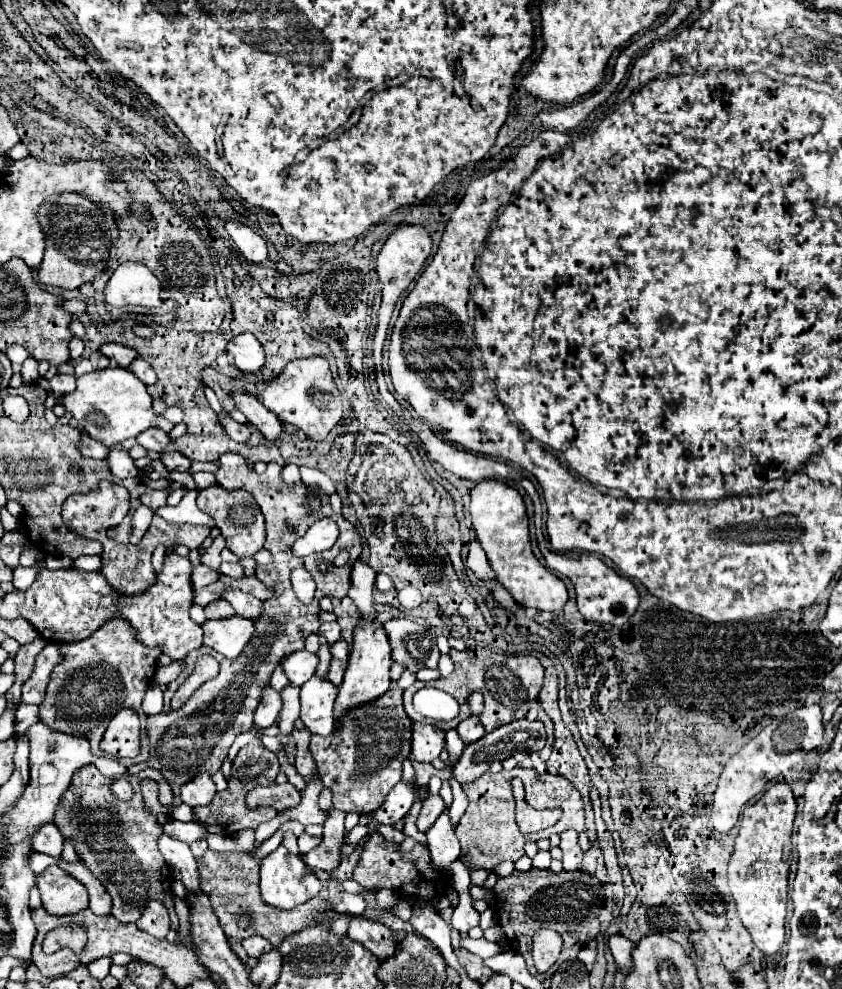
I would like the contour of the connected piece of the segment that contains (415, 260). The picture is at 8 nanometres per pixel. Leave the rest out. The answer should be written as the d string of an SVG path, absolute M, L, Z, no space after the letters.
M403 224L399 226L389 238L387 242L383 244L381 252L377 254L375 258L375 272L383 284L383 300L381 300L381 306L379 306L379 315L377 330L373 339L373 358L375 358L375 380L379 386L387 386L385 384L385 378L383 378L383 372L381 368L377 366L379 360L381 360L381 348L383 348L383 340L385 340L385 332L387 332L387 324L389 324L389 318L393 314L393 308L395 308L395 302L397 298L409 288L411 282L415 282L415 278L421 274L423 266L425 266L425 260L429 258L431 254L431 236L429 232L423 228L423 226L409 226L409 224Z

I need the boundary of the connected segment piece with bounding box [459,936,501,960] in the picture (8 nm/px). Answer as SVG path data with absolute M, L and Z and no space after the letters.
M461 936L459 946L465 948L465 950L469 950L469 952L473 952L473 954L477 954L477 956L483 958L483 960L485 960L485 958L491 958L491 956L495 956L495 954L501 952L499 944L487 942L485 938L481 938L481 940L471 940L469 936Z

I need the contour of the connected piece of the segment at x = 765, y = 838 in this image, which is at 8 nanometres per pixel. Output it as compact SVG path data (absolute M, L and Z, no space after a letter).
M787 784L771 786L755 804L743 810L743 820L735 840L735 850L729 860L729 890L737 904L741 924L749 930L755 946L771 956L785 942L787 914L787 876L791 864L791 830L797 804Z

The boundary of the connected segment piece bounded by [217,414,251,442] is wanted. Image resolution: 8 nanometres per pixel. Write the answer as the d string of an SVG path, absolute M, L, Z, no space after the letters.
M229 414L217 416L217 418L219 418L219 424L223 426L223 430L227 432L227 436L229 436L231 440L235 440L235 442L247 442L247 438L251 436L251 430L249 430L247 426L235 422Z

